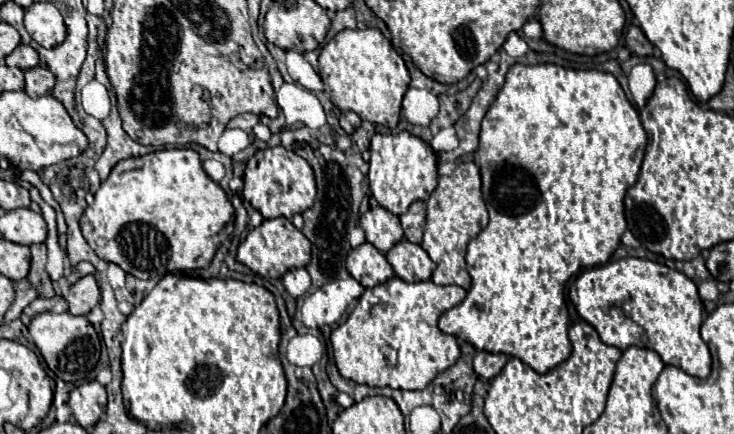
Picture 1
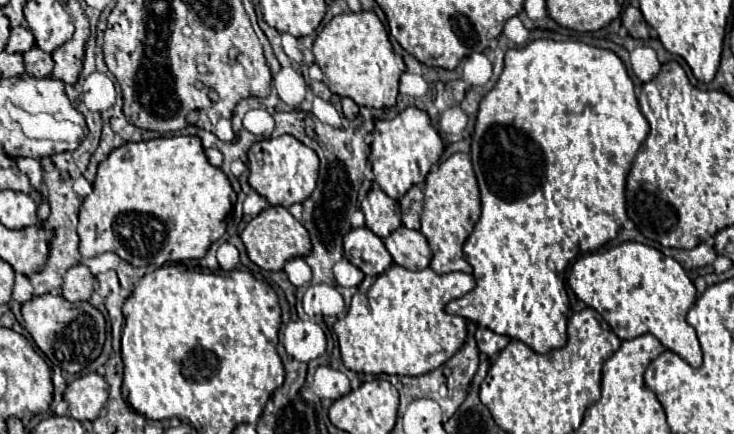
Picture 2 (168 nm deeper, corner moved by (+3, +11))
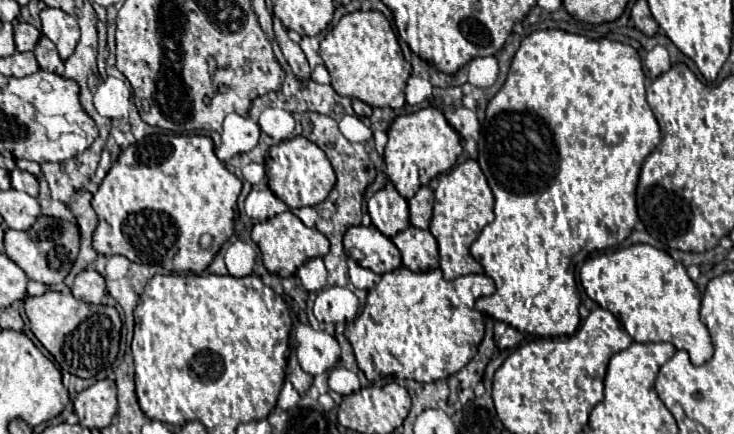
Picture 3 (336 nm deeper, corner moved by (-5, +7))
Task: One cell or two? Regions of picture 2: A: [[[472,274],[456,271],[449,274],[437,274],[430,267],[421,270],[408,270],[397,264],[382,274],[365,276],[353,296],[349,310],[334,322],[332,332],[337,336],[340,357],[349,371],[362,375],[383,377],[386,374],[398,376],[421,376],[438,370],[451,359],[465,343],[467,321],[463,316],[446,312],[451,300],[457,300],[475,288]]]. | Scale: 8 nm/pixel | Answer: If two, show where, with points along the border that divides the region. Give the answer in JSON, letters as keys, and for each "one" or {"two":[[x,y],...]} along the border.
{"A":"one"}

